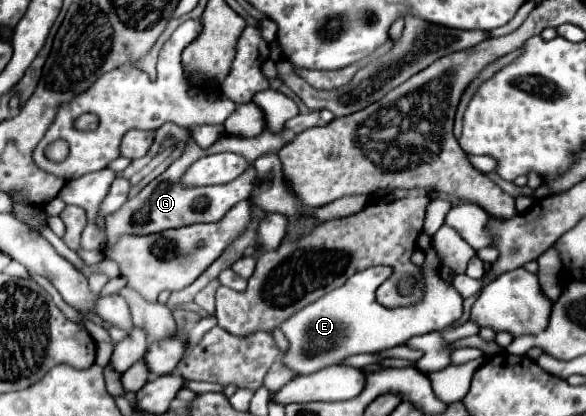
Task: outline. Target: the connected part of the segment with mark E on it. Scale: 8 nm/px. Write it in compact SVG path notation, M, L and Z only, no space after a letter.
M431 244L425 250L423 262L423 276L427 280L425 294L417 304L399 308L383 308L375 300L375 290L383 284L383 280L393 274L391 266L373 266L357 272L341 288L331 290L329 294L305 306L281 324L281 330L291 344L287 354L283 356L283 362L297 374L311 374L331 364L337 364L347 356L401 346L413 336L453 326L463 314L463 298L449 282L439 276L439 266L439 254Z

